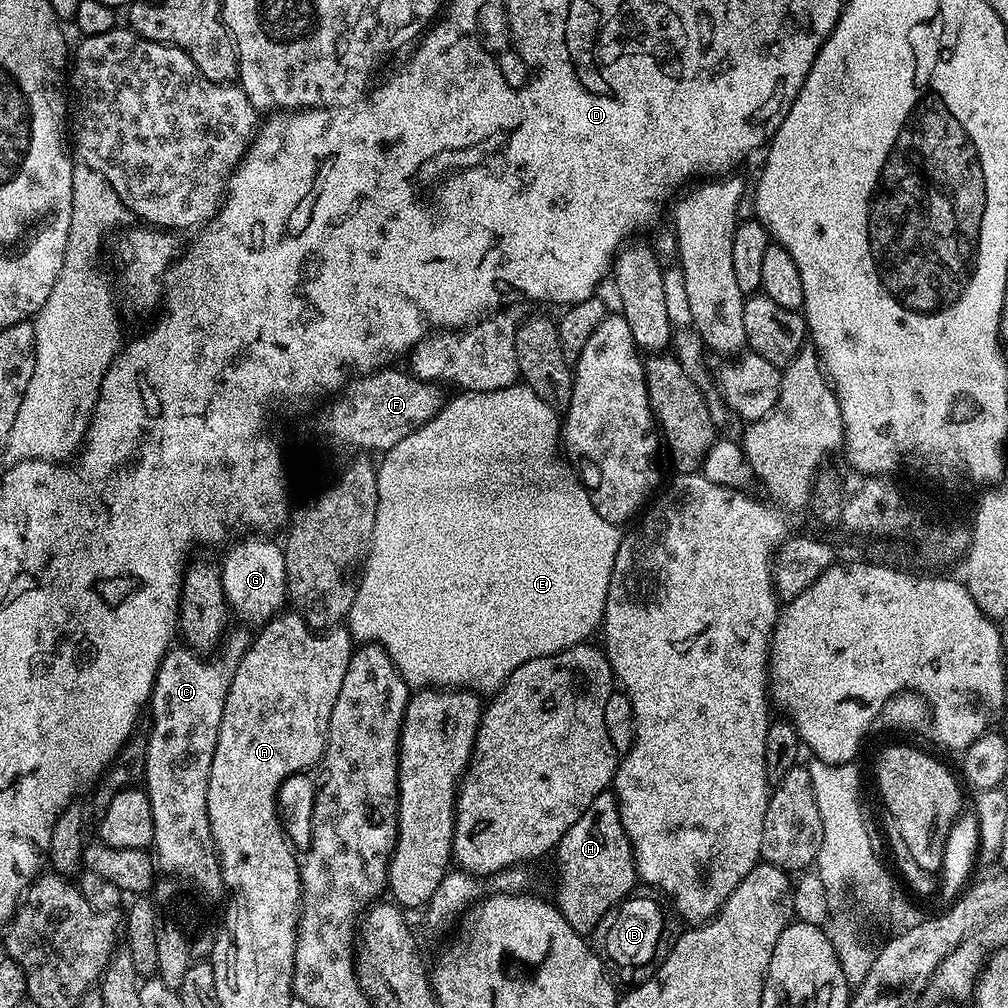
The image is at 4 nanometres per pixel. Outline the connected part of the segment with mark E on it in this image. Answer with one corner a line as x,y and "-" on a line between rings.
517,382
508,388
489,392
461,391
453,400
451,397
439,414
426,422
426,426
414,430
414,434
406,434
402,442
383,453
381,460
384,461
379,461
376,469
378,506
374,518
374,538
358,580
356,597
346,617
346,627
357,641
379,644
384,648
409,689
434,687
494,694
504,685
506,678
522,666
522,662
585,643
591,637
588,635
601,627
622,532
617,525
607,524
602,514
594,510
589,489
585,485
583,488
579,478
568,469
569,461
558,447
561,425
557,409
546,406
546,402
542,402
542,398
538,398
538,394
534,394
527,384

